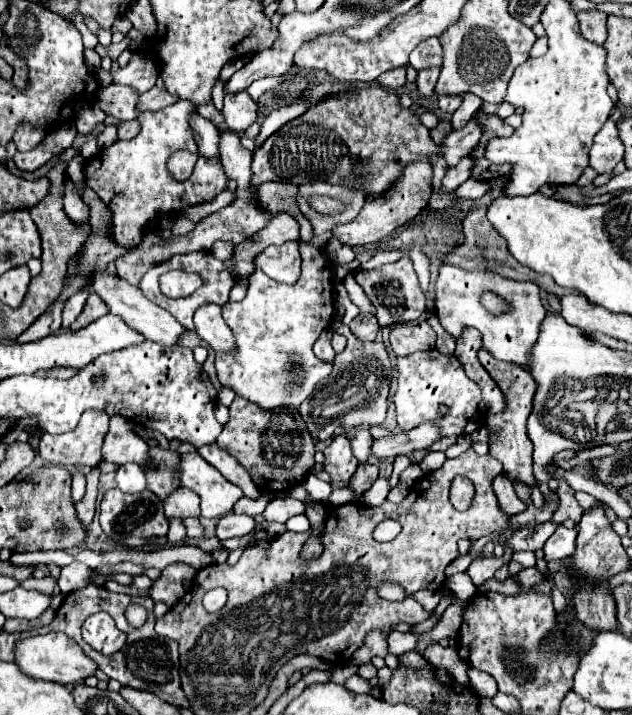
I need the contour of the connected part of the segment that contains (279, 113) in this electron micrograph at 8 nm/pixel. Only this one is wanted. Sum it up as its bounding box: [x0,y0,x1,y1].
[256,100,308,146]

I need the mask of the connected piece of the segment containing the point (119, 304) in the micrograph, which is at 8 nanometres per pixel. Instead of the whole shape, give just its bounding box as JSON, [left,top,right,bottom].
[90,272,186,346]

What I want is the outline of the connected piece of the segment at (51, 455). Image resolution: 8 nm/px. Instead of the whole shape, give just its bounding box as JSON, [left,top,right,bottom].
[40,410,108,468]

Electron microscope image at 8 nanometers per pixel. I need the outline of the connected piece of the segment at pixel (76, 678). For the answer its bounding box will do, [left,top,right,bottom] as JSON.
[16,632,98,686]

